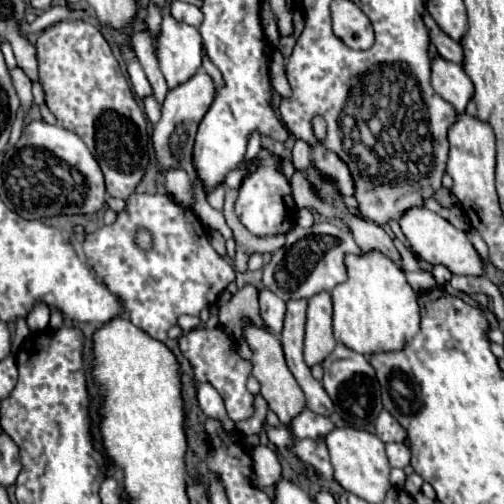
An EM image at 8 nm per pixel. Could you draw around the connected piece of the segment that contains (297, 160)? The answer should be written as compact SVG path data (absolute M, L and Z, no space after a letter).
M297 140L293 146L293 166L295 170L307 170L309 168L309 144L303 140Z

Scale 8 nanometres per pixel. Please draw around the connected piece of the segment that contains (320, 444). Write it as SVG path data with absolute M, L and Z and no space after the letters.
M319 438L297 440L297 444L293 446L291 452L297 454L305 464L311 464L313 468L317 468L325 480L333 480L333 468L331 468L327 446L323 440L319 440Z

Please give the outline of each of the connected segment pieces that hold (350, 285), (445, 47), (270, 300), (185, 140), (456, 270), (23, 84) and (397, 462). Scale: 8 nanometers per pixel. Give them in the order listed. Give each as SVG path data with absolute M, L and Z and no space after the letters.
M381 252L363 256L347 254L345 264L349 278L343 284L337 284L331 292L337 342L343 342L349 350L363 356L401 350L419 332L417 294L407 284L403 270L397 264L391 264Z
M429 12L423 14L423 22L425 22L425 26L427 26L427 30L429 30L429 38L431 38L431 42L437 46L439 54L441 54L445 60L451 60L451 62L461 64L461 62L463 62L463 48L459 48L459 42L451 40L451 38L435 24L435 20L429 16Z
M263 288L259 292L259 306L261 306L261 318L269 326L273 334L279 334L283 328L283 316L285 316L285 302L275 296L271 290Z
M199 70L185 84L169 90L169 94L163 102L161 120L153 130L153 146L155 146L157 162L163 166L163 170L167 172L167 168L177 168L179 166L179 168L191 172L191 178L195 180L197 186L201 186L201 184L199 184L199 178L195 176L195 168L191 164L191 152L193 152L197 126L203 120L203 116L207 114L207 110L211 108L213 100L215 100L215 84L205 70Z
M411 208L407 210L401 220L401 230L407 236L413 252L429 262L429 264L443 264L447 266L453 274L463 274L463 276L483 276L485 268L483 268L483 260L479 258L477 250L473 248L473 244L467 240L463 230L453 228L445 218L441 218L439 214L427 210L427 208Z
M15 68L11 70L11 78L13 78L13 84L17 88L17 94L19 94L19 100L21 100L21 106L23 110L29 110L31 102L33 102L32 85L33 83L21 68Z
M385 444L387 448L387 458L389 458L389 464L395 466L395 468L405 468L409 464L409 448L405 444Z

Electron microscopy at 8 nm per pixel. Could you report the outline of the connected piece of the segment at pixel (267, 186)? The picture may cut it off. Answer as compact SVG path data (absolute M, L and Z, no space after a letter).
M261 150L259 156L255 158L255 164L251 166L249 174L245 176L241 188L239 188L239 198L235 202L235 212L243 226L255 234L255 236L273 236L273 234L285 234L293 228L295 224L295 202L291 198L291 186L287 178L277 170L279 158L269 152Z

